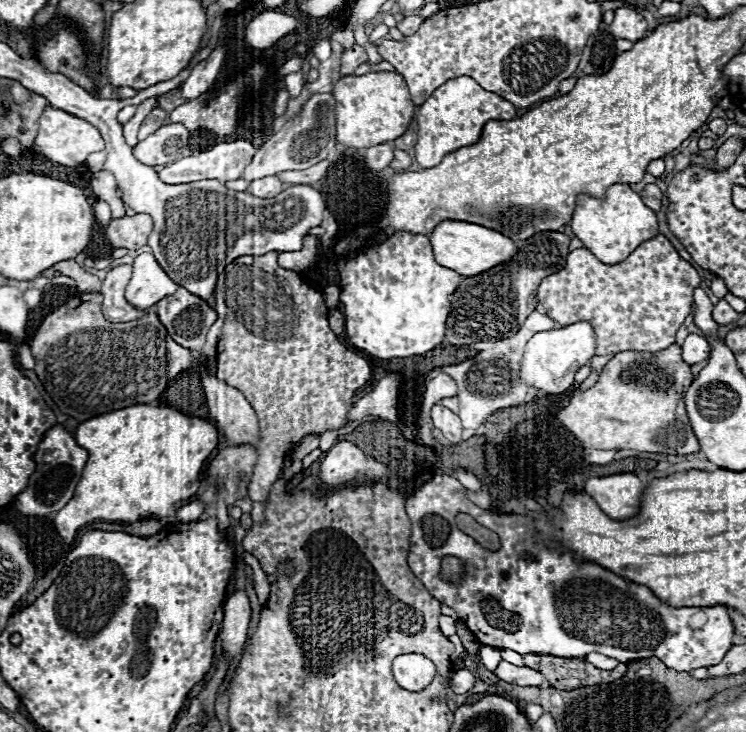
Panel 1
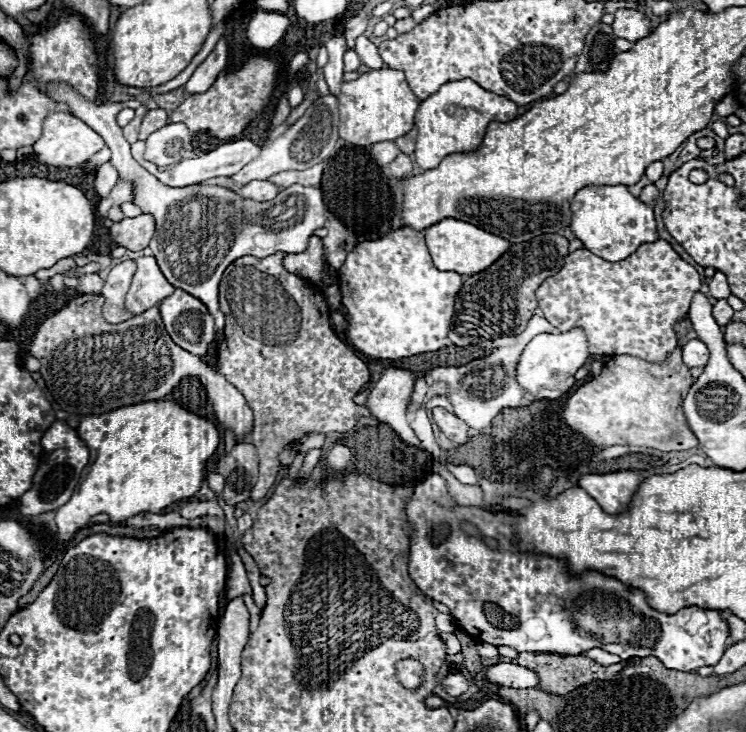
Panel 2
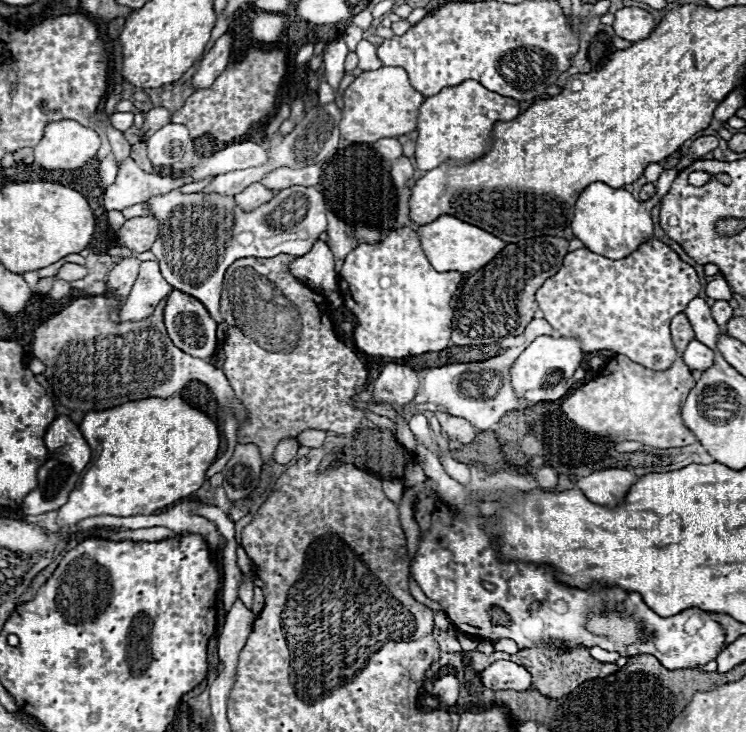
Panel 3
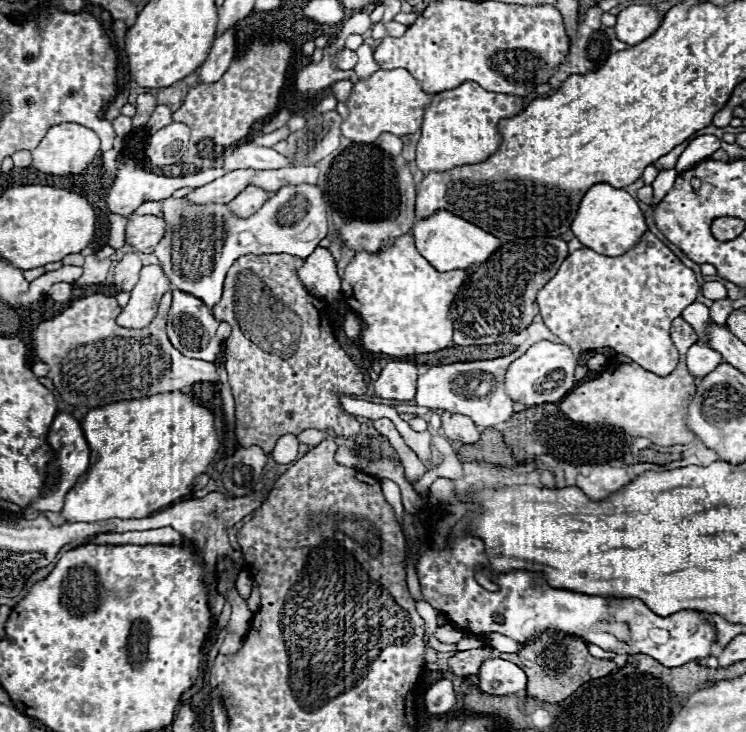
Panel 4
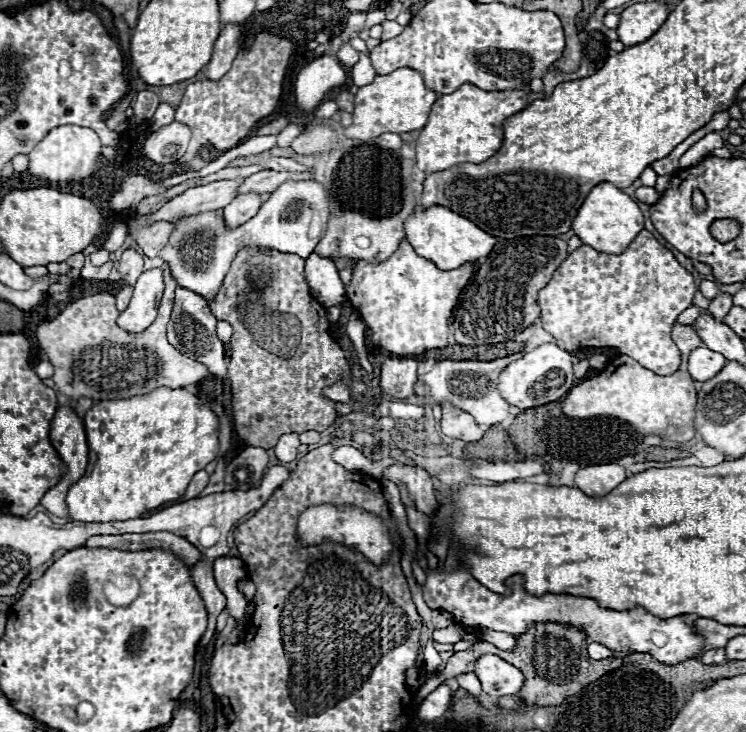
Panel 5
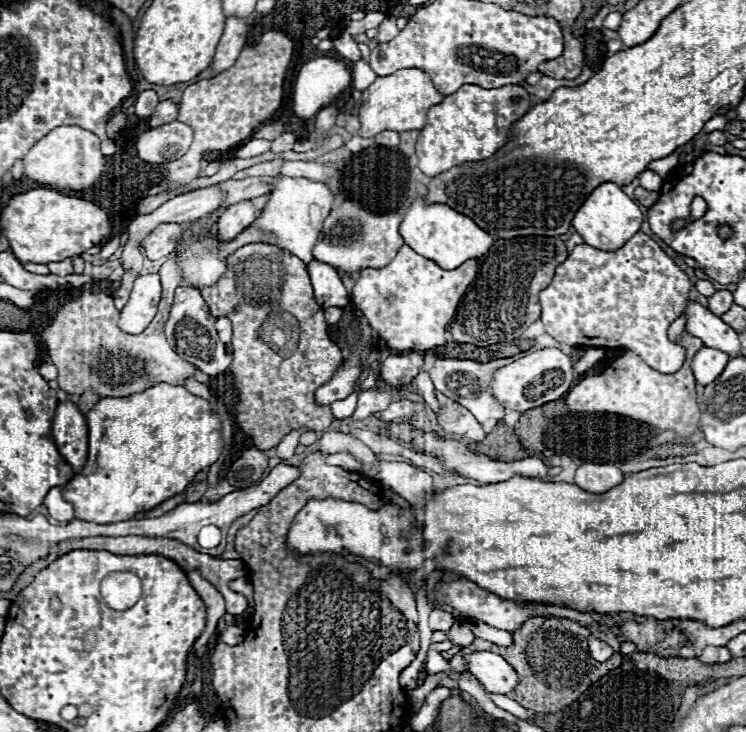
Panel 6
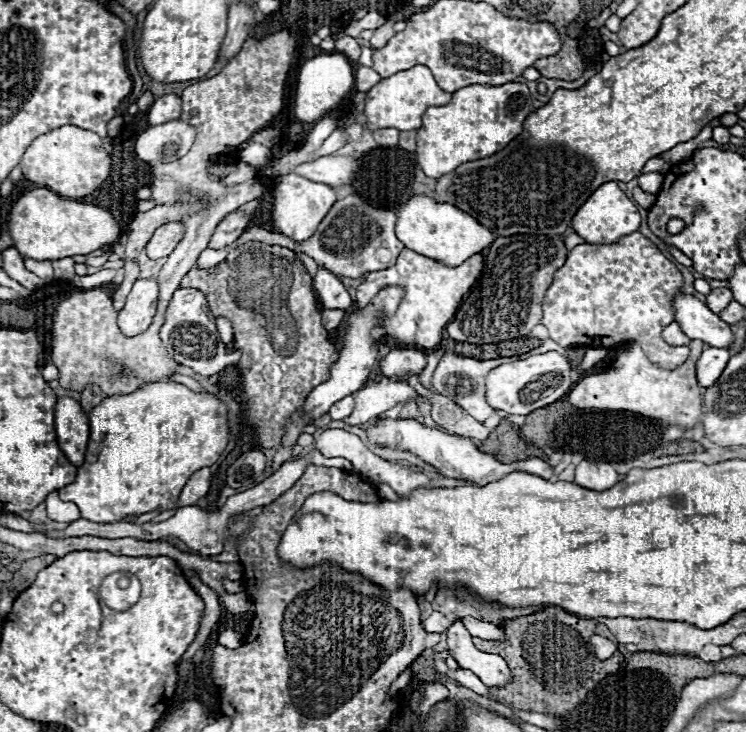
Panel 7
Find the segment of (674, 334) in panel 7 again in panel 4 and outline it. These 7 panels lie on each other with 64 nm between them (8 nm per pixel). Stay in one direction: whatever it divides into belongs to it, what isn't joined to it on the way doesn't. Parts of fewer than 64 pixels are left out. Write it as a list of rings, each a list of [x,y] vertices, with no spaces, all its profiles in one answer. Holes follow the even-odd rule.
[[[692,302],[692,304],[682,312],[681,317],[696,330],[696,334],[698,334],[701,342],[708,343],[706,330],[712,321],[710,319],[709,309],[706,308],[704,304]]]

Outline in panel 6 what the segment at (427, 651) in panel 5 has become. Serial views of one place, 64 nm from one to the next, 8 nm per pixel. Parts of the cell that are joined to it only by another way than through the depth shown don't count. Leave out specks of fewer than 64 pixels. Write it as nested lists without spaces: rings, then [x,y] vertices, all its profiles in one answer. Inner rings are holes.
[[[429,649],[427,652],[427,662],[426,662],[426,667],[425,669],[432,674],[439,673],[439,672],[444,672],[447,673],[448,676],[454,680],[457,680],[462,674],[466,672],[452,672],[450,671],[449,668],[449,663],[446,661],[441,653]]]

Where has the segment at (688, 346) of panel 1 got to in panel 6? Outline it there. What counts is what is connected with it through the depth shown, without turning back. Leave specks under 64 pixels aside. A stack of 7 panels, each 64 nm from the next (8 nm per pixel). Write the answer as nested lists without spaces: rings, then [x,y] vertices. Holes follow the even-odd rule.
[[[706,346],[700,348],[692,358],[692,372],[694,372],[696,382],[702,386],[714,382],[722,374],[726,360],[730,360],[730,356],[720,352],[720,350],[706,348]]]

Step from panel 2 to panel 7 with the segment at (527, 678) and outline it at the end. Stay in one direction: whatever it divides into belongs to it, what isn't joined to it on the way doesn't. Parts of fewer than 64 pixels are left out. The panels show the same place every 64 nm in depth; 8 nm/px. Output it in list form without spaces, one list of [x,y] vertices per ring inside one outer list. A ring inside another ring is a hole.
[[[460,620],[448,628],[448,650],[460,664],[460,668],[472,670],[488,688],[506,688],[512,680],[508,664],[498,654],[488,654],[472,644],[470,632]]]

